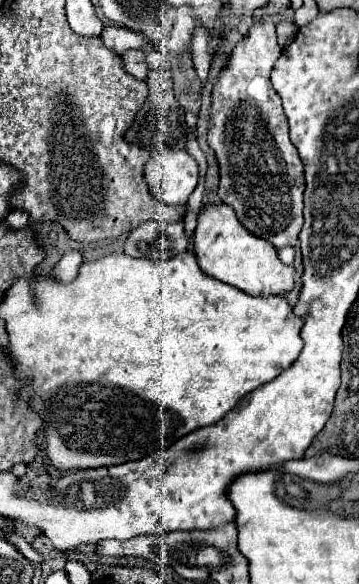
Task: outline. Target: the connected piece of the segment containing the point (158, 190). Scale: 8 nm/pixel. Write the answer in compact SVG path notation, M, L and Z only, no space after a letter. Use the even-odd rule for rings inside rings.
M163 149L145 163L145 181L165 205L185 205L199 185L199 165L187 151Z

